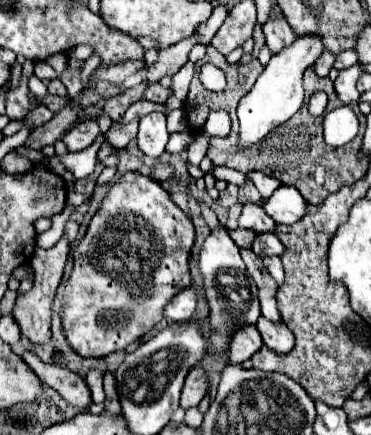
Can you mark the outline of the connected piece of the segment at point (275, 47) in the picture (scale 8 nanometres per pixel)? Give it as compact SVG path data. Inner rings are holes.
M285 18L265 22L263 32L265 32L267 46L269 46L273 56L279 54L283 48L287 48L287 46L291 46L295 42L295 34L293 34L293 30L291 30L291 26L287 24Z

